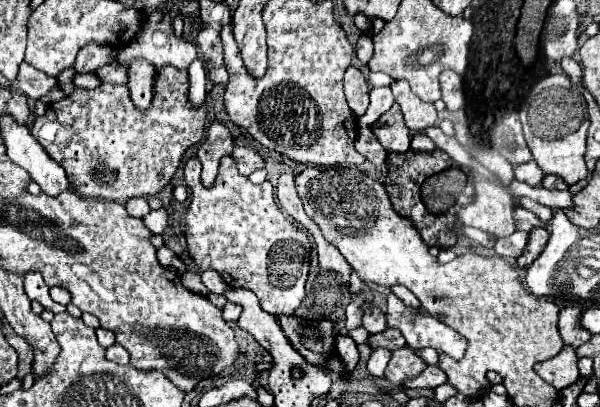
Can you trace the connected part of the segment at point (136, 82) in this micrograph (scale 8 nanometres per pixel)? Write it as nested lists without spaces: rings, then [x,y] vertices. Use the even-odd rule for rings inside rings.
[[[132,62],[128,70],[130,98],[138,110],[148,110],[152,102],[152,66],[148,62]]]

